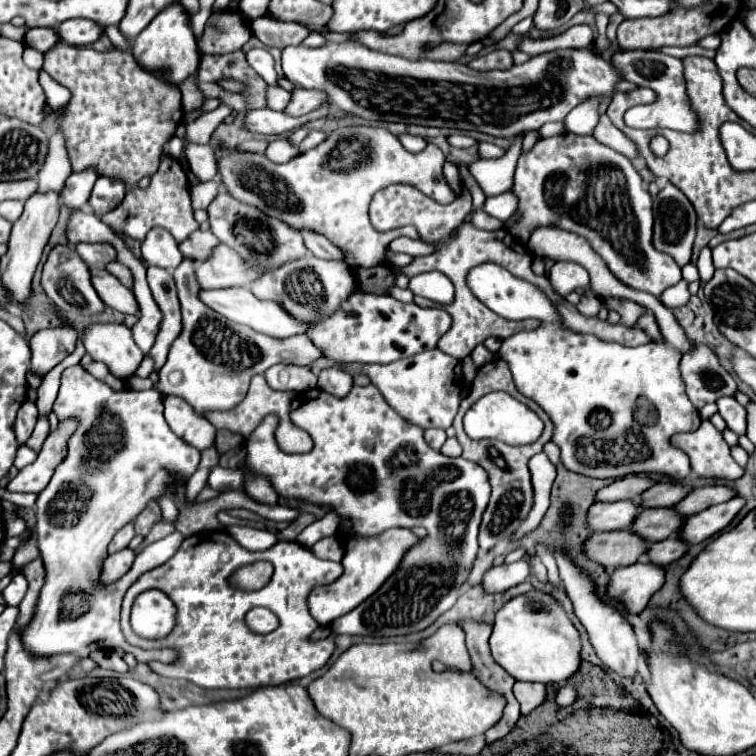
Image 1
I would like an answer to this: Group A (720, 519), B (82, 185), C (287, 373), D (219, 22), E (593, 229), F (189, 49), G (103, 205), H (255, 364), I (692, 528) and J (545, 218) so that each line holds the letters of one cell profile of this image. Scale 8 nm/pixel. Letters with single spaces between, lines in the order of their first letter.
A I
B
C
D
E J
F
G
H

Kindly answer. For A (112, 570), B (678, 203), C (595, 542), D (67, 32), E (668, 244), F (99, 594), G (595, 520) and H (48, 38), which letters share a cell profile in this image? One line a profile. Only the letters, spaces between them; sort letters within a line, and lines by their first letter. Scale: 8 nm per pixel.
A
B E
C
D
F
G
H

